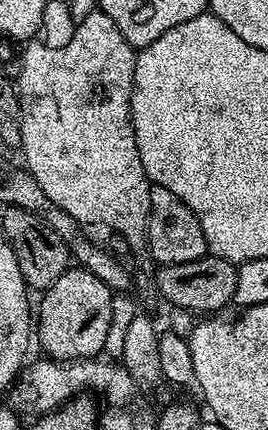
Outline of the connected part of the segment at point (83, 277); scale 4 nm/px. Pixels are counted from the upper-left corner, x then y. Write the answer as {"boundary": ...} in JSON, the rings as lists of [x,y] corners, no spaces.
{"boundary":[[[69,267],[37,301],[37,345],[52,361],[85,361],[103,353],[105,335],[109,335],[109,319],[113,315],[113,290],[105,287],[97,275],[82,267]]]}

